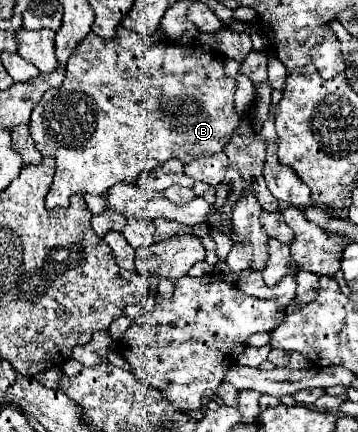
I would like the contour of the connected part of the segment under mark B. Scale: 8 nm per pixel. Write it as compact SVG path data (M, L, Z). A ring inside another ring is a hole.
M122 26L109 41L89 33L69 57L63 85L49 89L31 113L29 133L37 151L55 161L55 177L45 207L55 209L67 205L73 193L103 195L115 183L137 183L143 173L153 171L169 159L189 163L197 157L221 153L233 127L239 123L235 87L237 81L225 75L225 59L221 55L205 53L195 57L181 45L161 43L155 37L145 37Z

